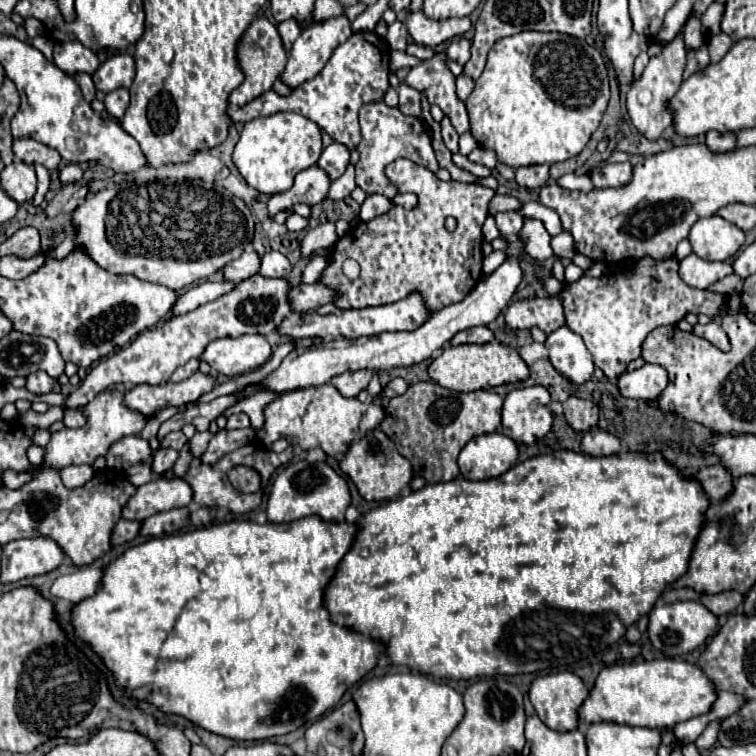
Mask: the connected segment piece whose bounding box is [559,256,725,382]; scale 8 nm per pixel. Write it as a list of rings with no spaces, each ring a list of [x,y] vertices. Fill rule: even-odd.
[[[643,256],[623,272],[601,278],[581,276],[577,282],[565,284],[559,292],[567,326],[583,338],[595,366],[601,368],[611,382],[625,372],[629,362],[641,356],[641,346],[651,330],[673,326],[687,314],[707,314],[713,318],[725,304],[725,294],[691,288],[679,278],[677,270],[677,258],[657,260]]]

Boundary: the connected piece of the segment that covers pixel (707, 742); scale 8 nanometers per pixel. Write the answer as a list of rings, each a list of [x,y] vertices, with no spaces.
[[[715,722],[715,724],[709,724],[707,728],[705,728],[705,732],[695,740],[695,746],[699,748],[699,750],[707,750],[707,748],[713,748],[715,744],[717,744],[717,730],[719,730],[719,722]]]

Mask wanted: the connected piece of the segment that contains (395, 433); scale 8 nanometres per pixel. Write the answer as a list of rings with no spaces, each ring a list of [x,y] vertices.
[[[417,382],[403,396],[391,398],[381,428],[397,444],[399,454],[411,462],[413,476],[421,476],[427,484],[437,484],[459,476],[457,456],[473,436],[501,430],[501,410],[503,398],[493,390],[463,394],[435,382]]]

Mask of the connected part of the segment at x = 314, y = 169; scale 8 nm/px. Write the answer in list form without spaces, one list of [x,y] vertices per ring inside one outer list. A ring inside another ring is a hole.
[[[311,166],[307,170],[301,170],[295,176],[295,184],[291,190],[279,192],[269,200],[269,214],[275,216],[277,212],[287,210],[295,204],[315,206],[327,198],[329,184],[331,184],[329,176],[319,166]]]

